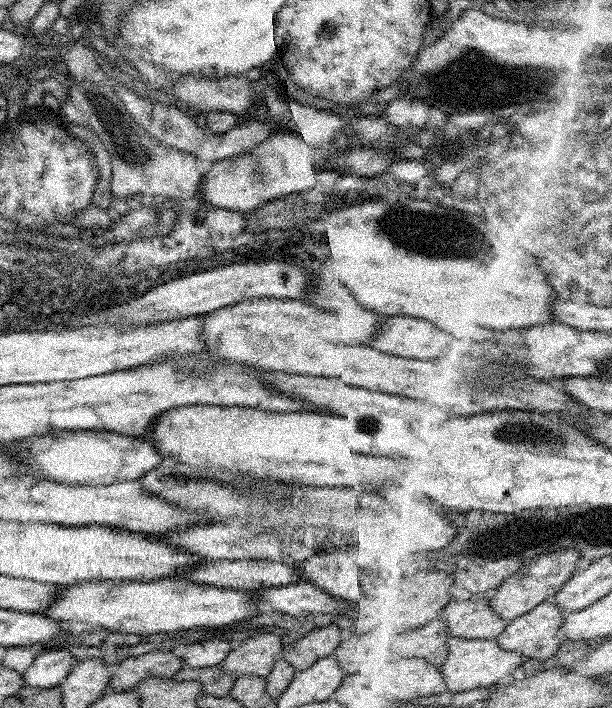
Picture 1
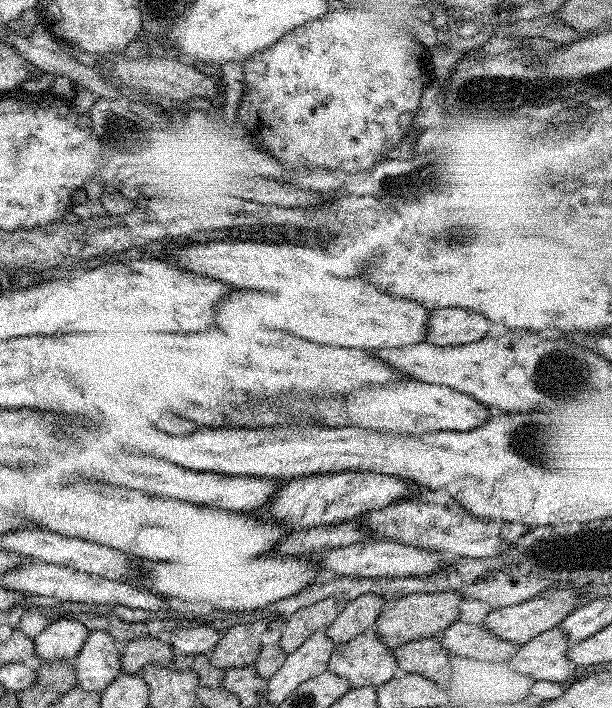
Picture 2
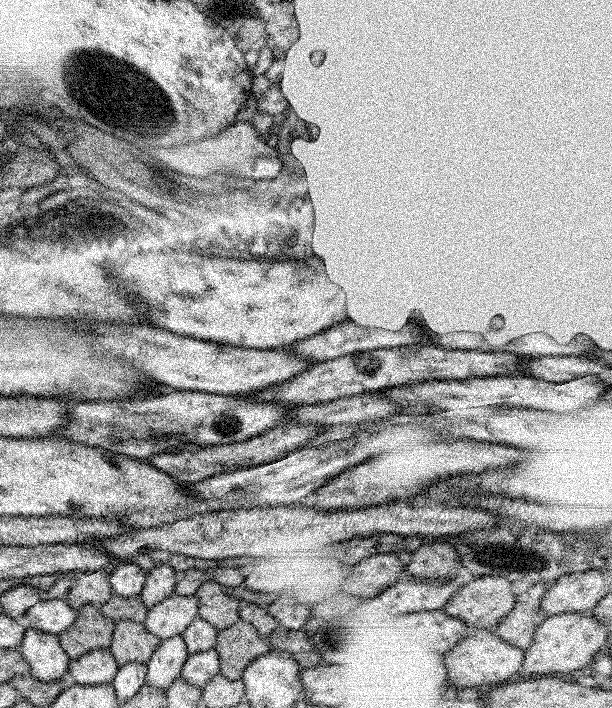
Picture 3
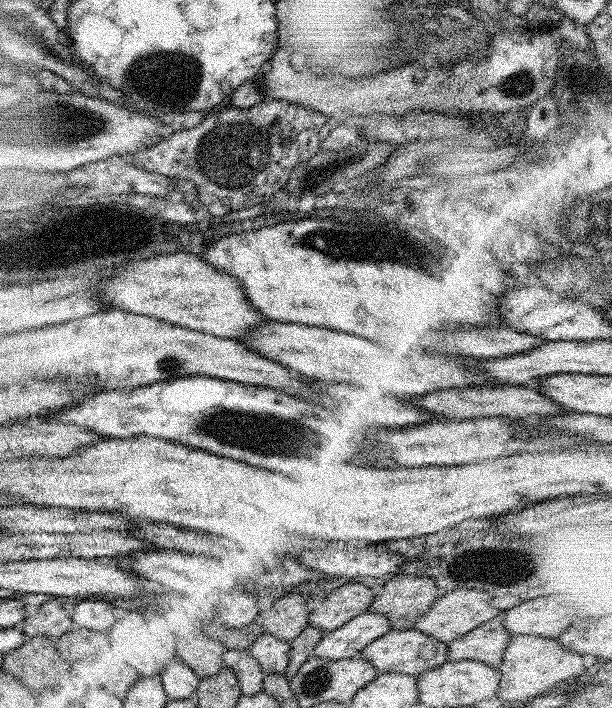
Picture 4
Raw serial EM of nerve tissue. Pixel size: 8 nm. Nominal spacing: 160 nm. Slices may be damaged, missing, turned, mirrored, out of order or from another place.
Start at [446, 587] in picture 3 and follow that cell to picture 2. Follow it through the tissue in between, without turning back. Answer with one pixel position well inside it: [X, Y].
[313, 657]

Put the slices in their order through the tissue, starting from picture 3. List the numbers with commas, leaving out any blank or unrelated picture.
3, 4, 1, 2

